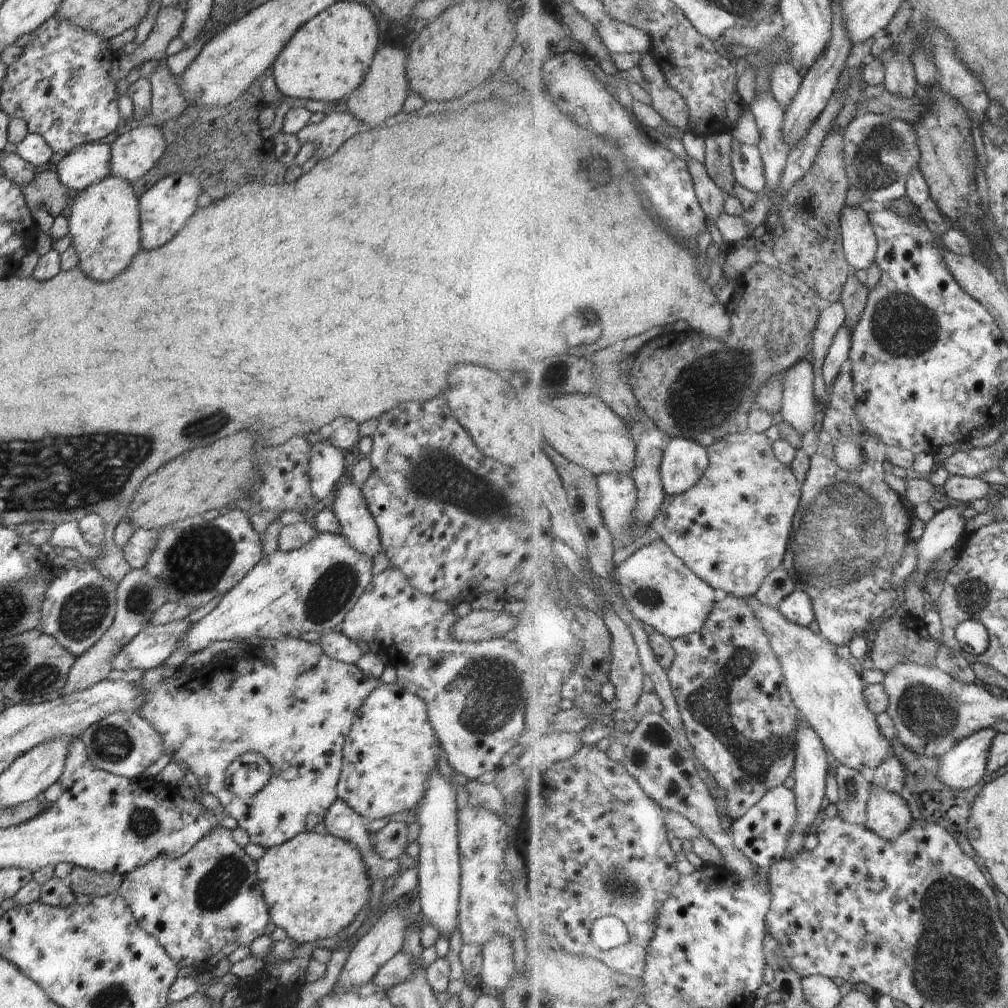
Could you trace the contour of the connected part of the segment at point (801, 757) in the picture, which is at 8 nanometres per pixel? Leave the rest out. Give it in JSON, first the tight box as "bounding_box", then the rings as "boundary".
{"bounding_box":[784,718,832,860],"boundary":[[[802,718],[800,724],[798,724],[798,760],[796,764],[796,770],[794,772],[797,786],[795,794],[798,802],[798,822],[796,822],[796,828],[794,828],[794,834],[788,842],[788,852],[784,859],[792,860],[796,858],[804,848],[805,838],[808,836],[808,832],[814,831],[814,822],[816,818],[820,816],[822,808],[824,808],[824,800],[826,800],[826,784],[828,784],[828,774],[832,771],[832,757],[827,751],[826,745],[820,734],[812,728],[812,724]]]}

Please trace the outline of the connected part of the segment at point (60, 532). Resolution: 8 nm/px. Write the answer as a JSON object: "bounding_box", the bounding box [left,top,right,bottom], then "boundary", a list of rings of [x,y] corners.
{"bounding_box":[50,521,102,558],"boundary":[[[69,521],[54,526],[52,534],[50,534],[50,546],[58,551],[66,548],[77,549],[83,557],[100,558],[102,556],[102,548],[100,546],[90,546],[86,544],[82,534],[78,529],[76,521]]]}

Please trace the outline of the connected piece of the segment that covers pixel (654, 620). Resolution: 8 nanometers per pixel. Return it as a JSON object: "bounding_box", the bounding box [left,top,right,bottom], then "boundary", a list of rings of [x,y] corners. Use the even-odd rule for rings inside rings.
{"bounding_box":[616,539,716,641],"boundary":[[[663,539],[640,548],[620,563],[616,580],[636,618],[672,641],[702,630],[716,609],[716,590]]]}

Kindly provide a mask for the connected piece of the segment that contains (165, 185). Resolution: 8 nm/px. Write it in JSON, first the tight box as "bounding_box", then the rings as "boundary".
{"bounding_box":[138,174,200,249],"boundary":[[[172,174],[168,178],[162,178],[150,190],[144,192],[138,200],[141,249],[160,248],[168,240],[172,240],[184,228],[190,216],[197,212],[200,192],[200,182],[190,174]]]}

